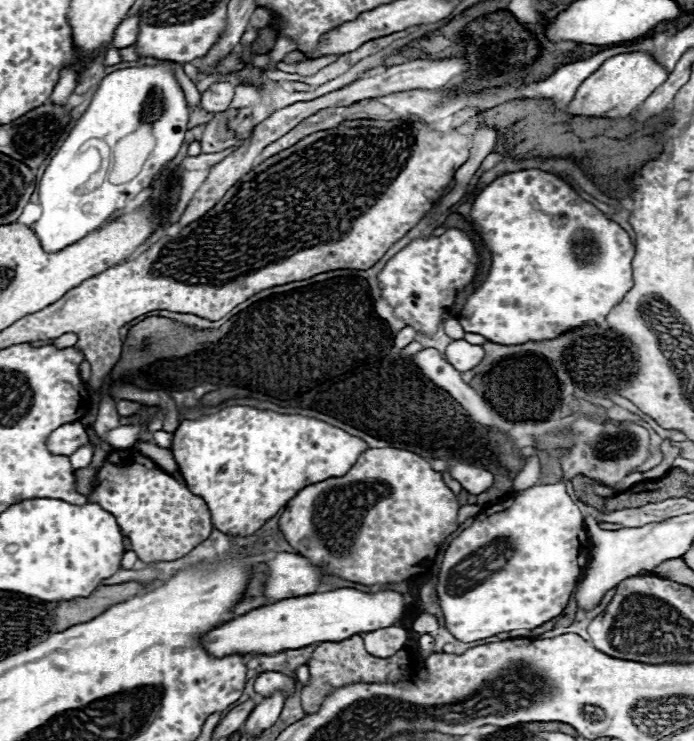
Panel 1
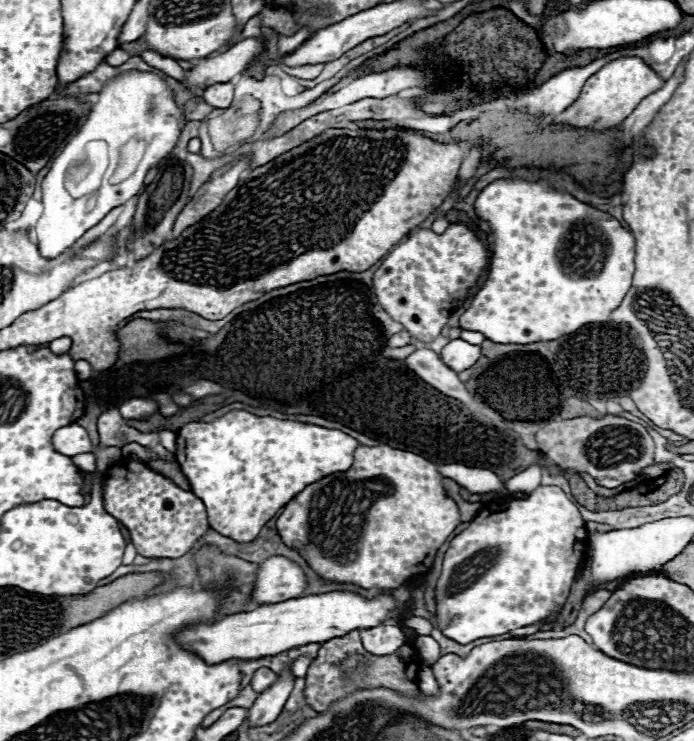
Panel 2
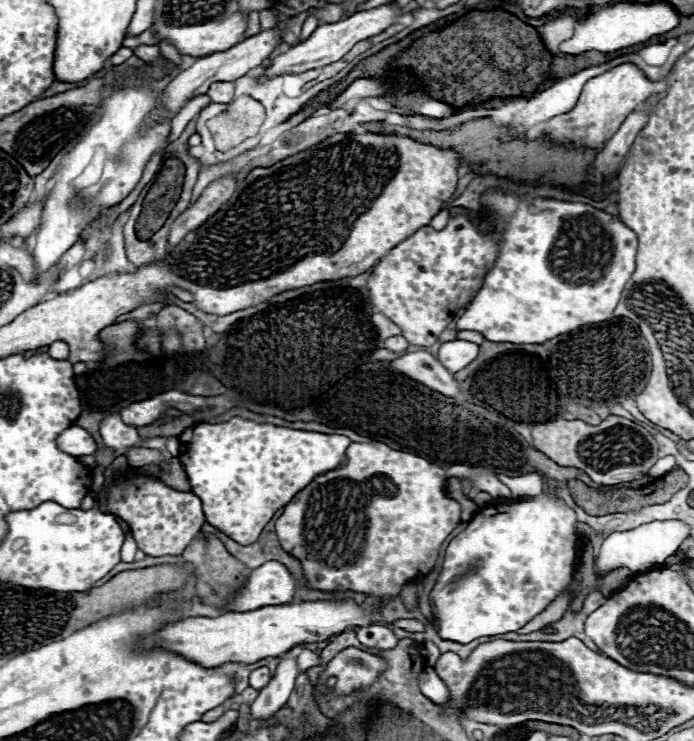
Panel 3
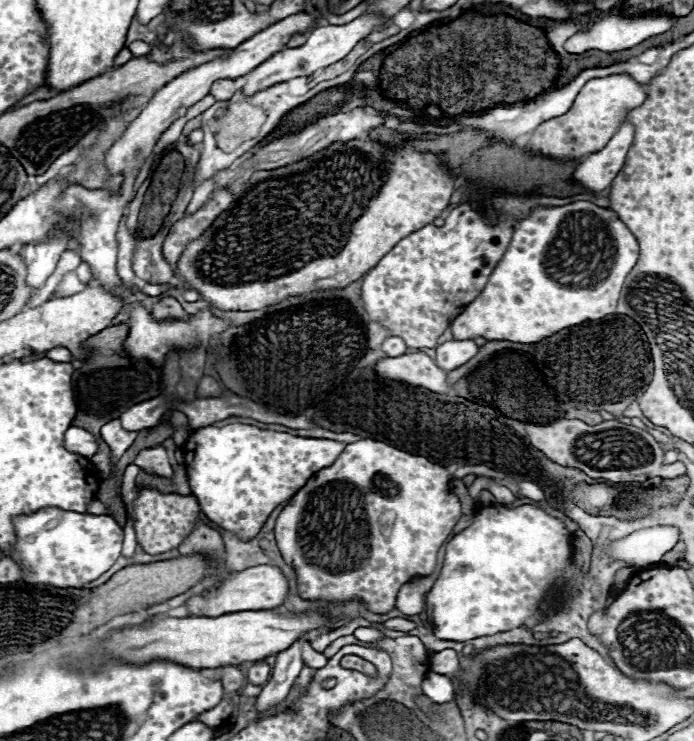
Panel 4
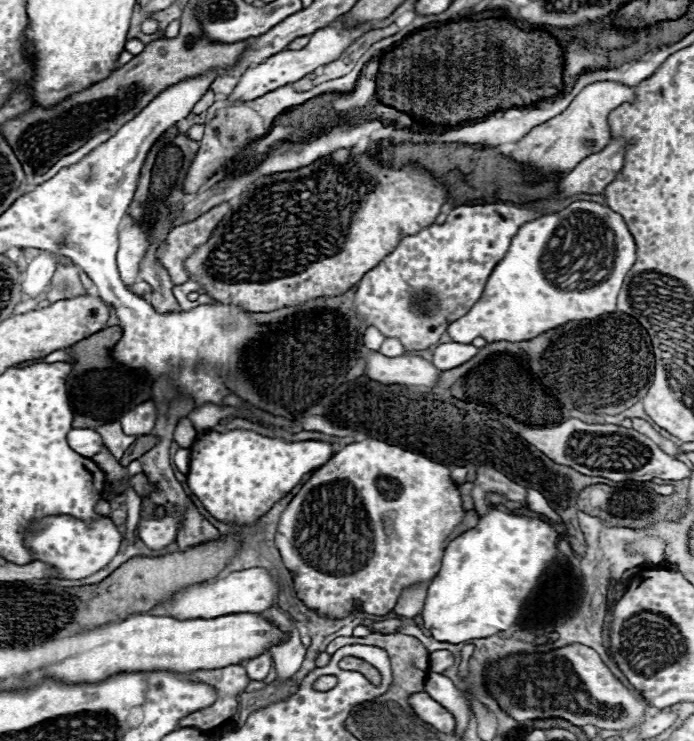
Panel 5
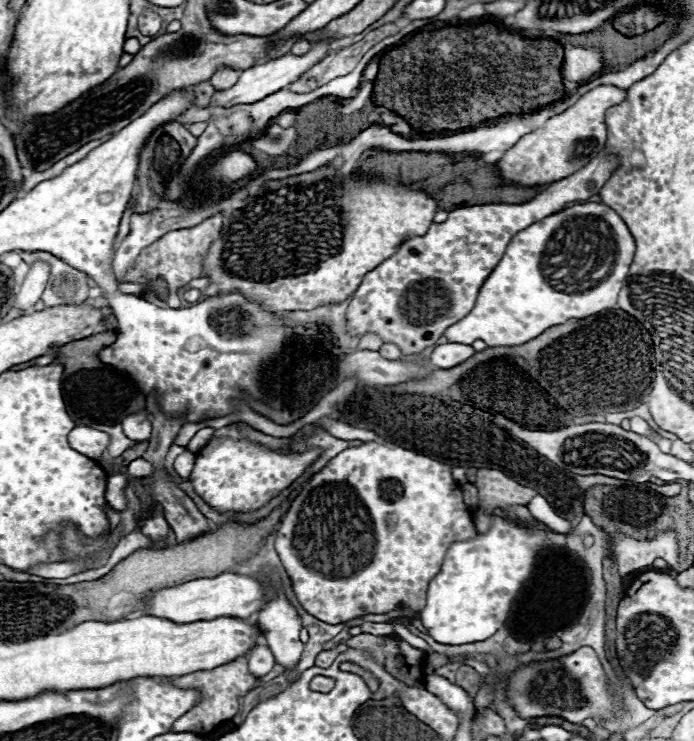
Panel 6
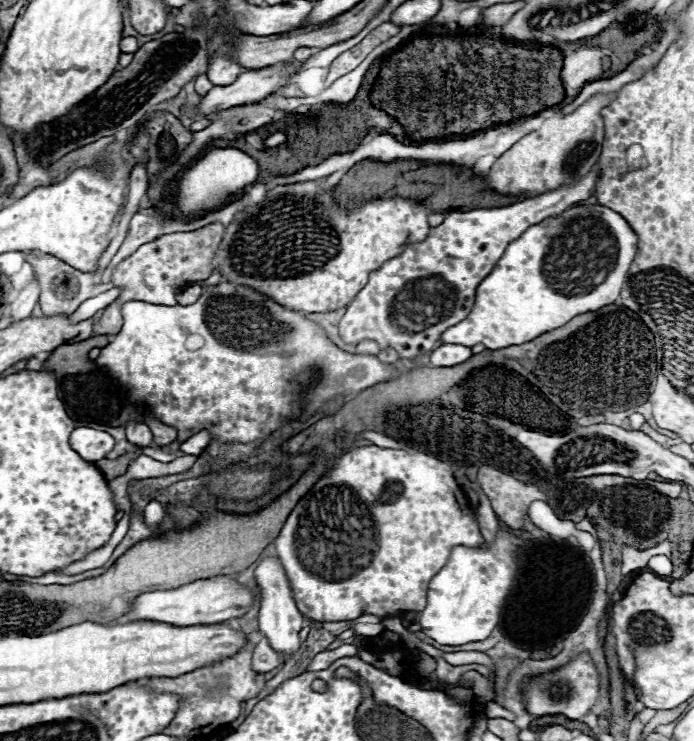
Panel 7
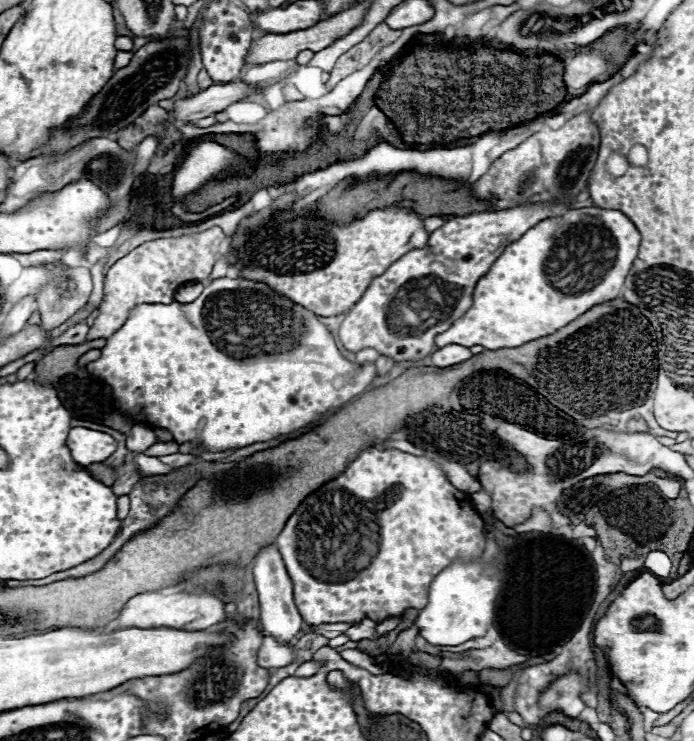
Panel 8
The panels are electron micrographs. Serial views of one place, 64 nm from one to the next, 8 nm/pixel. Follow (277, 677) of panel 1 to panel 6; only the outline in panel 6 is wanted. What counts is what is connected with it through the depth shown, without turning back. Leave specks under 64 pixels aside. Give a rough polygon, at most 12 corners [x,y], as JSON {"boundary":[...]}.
{"boundary":[[266,644],[248,656],[248,670],[256,678],[266,676],[276,660]]}

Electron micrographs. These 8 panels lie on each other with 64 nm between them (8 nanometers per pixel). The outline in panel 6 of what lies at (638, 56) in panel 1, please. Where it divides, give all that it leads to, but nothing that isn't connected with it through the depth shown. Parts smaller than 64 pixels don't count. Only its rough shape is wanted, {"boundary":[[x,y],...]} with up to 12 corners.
{"boundary":[[596,86],[498,160],[504,182],[542,186],[598,156],[626,90]]}

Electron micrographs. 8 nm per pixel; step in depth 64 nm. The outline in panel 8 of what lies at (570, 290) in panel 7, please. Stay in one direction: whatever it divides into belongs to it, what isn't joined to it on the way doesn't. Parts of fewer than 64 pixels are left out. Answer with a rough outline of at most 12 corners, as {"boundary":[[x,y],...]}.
{"boundary":[[618,210],[506,246],[436,344],[516,348],[620,296],[640,234]]}

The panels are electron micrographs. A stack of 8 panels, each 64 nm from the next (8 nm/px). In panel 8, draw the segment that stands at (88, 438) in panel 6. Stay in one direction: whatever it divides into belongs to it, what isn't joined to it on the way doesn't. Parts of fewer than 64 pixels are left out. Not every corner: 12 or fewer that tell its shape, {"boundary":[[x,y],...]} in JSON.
{"boundary":[[72,428],[66,444],[82,466],[104,462],[118,446],[110,434]]}

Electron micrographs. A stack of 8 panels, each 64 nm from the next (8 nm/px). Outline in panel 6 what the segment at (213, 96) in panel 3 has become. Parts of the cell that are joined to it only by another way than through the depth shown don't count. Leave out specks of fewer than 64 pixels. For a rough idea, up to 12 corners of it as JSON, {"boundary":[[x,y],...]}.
{"boundary":[[220,68],[210,78],[216,90],[228,90],[236,84],[240,72]]}

